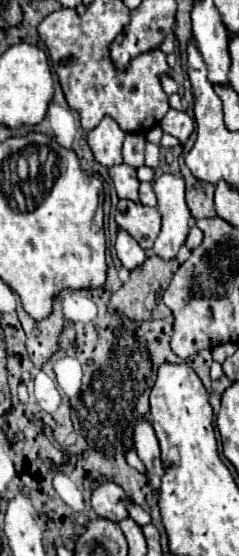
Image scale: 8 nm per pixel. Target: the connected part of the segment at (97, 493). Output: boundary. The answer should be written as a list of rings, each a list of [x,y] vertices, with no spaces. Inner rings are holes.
[[[104,482],[92,492],[92,510],[96,512],[96,516],[104,520],[110,520],[116,524],[126,520],[128,506],[130,506],[130,498],[114,482]]]

